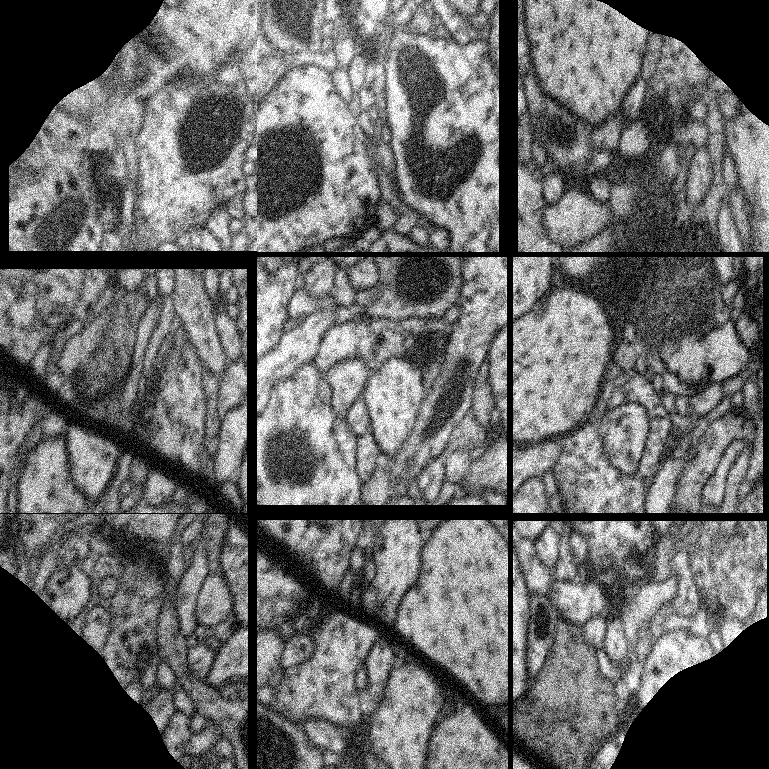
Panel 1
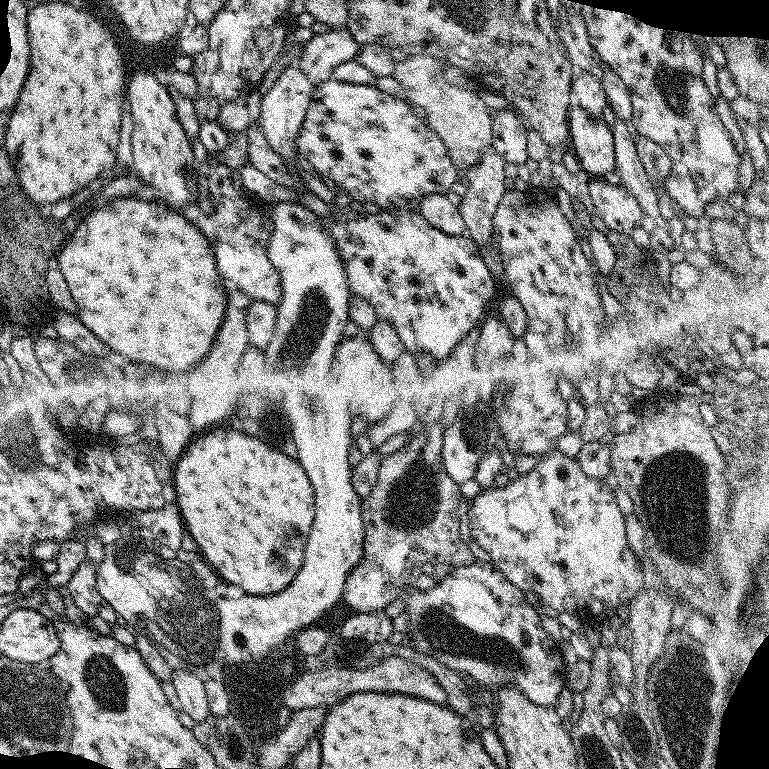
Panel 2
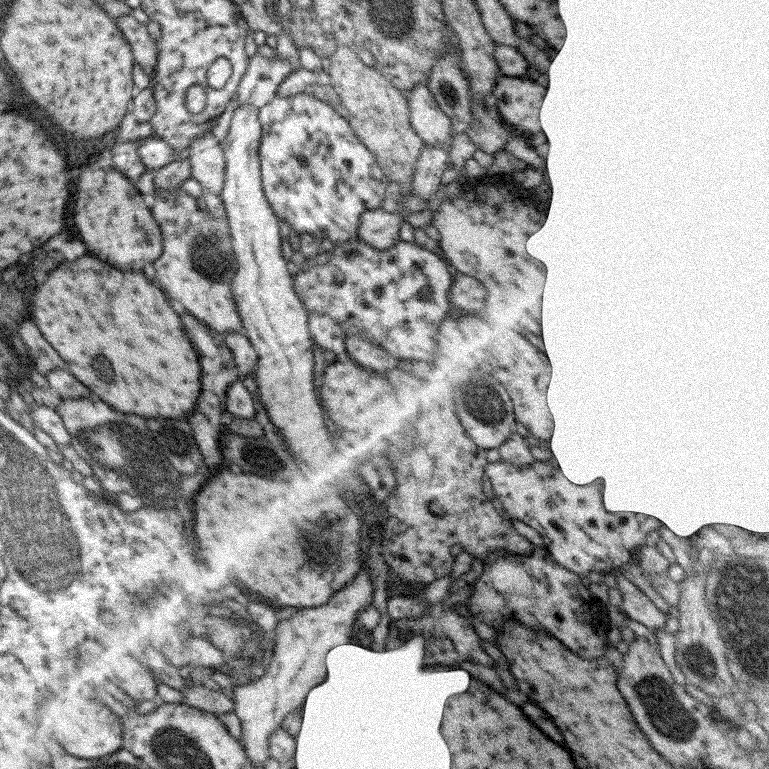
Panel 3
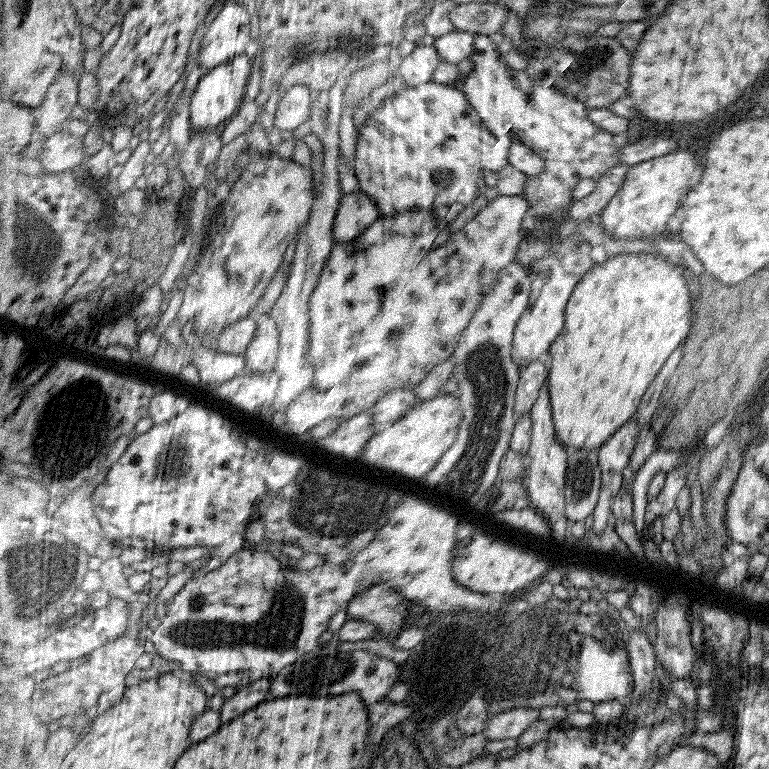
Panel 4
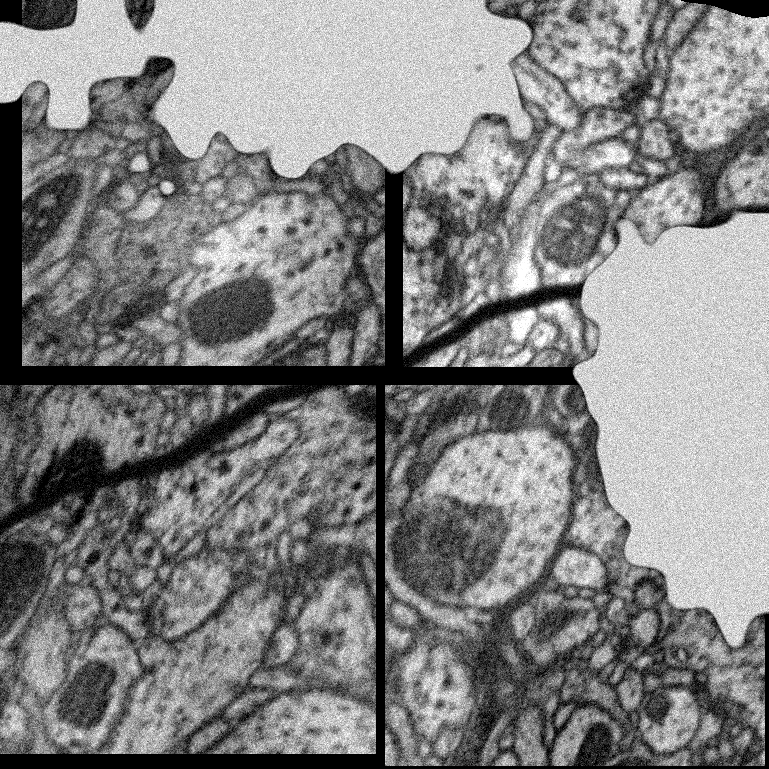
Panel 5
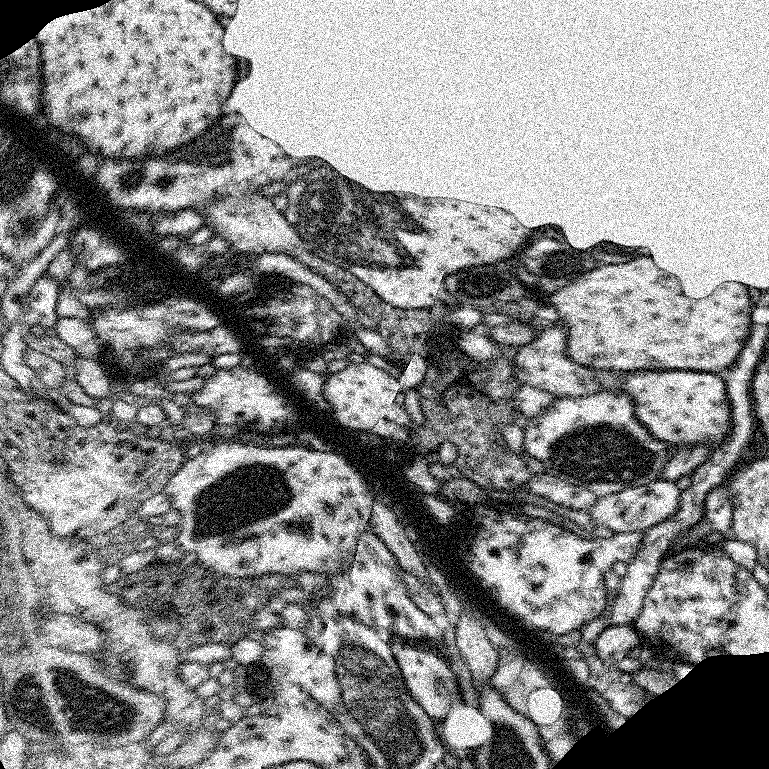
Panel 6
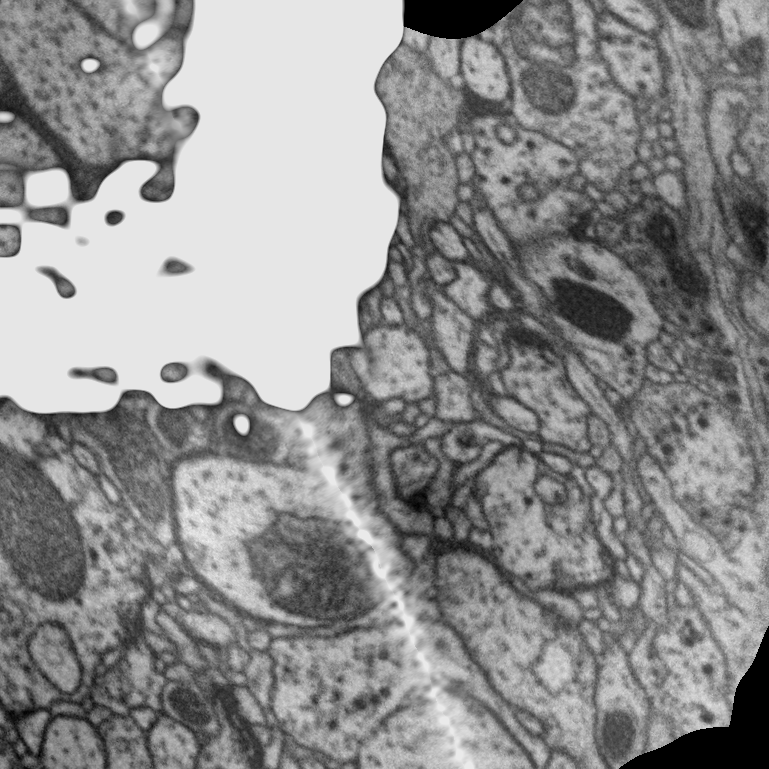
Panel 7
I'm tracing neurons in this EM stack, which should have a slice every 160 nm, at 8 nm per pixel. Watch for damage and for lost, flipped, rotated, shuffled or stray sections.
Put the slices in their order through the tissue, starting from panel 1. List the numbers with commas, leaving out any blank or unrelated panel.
1, 4, 2, 3, 5, 6, 7

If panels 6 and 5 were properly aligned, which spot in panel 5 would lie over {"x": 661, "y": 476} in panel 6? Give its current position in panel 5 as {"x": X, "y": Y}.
{"x": 615, "y": 179}

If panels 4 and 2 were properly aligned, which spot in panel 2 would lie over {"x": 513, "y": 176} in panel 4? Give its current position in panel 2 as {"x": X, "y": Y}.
{"x": 268, "y": 125}

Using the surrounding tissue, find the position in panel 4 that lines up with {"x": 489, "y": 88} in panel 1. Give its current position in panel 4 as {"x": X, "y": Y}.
{"x": 248, "y": 671}

